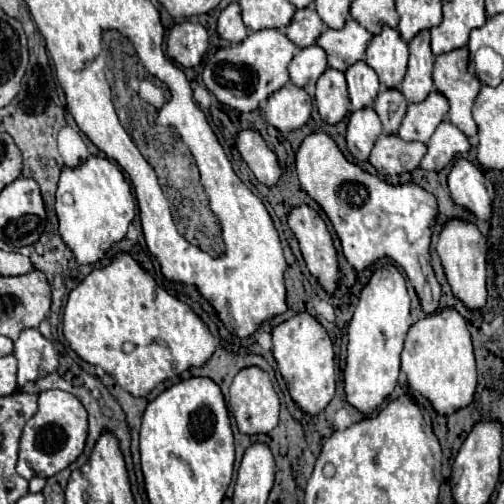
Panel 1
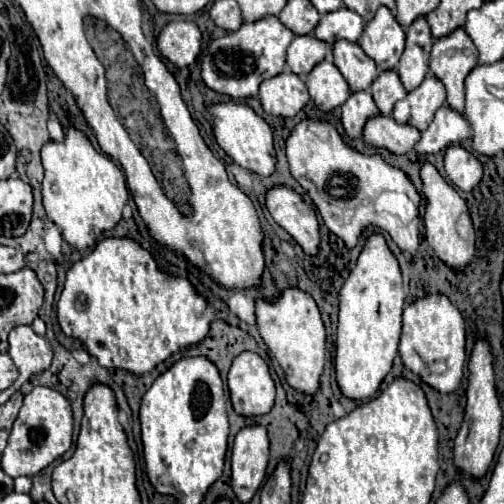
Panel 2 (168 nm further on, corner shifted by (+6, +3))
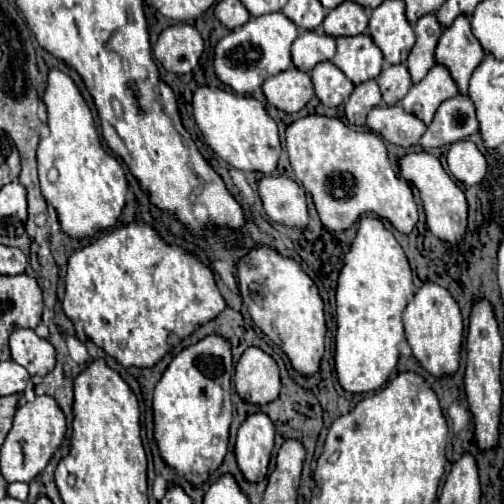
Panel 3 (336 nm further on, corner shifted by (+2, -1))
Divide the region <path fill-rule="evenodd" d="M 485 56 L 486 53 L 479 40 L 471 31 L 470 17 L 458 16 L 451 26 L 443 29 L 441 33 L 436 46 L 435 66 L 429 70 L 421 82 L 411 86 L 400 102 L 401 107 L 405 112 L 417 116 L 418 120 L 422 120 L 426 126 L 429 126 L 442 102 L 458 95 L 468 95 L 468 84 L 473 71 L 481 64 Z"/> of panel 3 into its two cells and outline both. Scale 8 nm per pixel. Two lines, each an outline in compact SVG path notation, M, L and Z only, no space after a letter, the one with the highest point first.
M458 16L451 26L443 29L436 46L435 60L447 68L458 95L468 95L468 84L475 68L486 56L471 31L470 17Z
M436 63L421 82L411 86L400 105L405 112L417 116L418 120L429 126L439 105L455 96L458 96L458 91L453 78L447 68Z

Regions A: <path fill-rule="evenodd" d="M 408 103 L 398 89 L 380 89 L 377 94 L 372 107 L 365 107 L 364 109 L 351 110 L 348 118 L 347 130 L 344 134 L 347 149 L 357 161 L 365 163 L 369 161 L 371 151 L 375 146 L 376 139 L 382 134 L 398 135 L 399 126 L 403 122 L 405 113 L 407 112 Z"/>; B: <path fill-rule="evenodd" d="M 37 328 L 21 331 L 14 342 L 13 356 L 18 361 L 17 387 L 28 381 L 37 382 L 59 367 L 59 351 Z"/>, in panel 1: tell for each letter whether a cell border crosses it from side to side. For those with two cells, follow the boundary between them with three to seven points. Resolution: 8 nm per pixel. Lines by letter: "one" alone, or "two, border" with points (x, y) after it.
A: two, border (372, 105), (378, 119), (384, 133)
B: one

